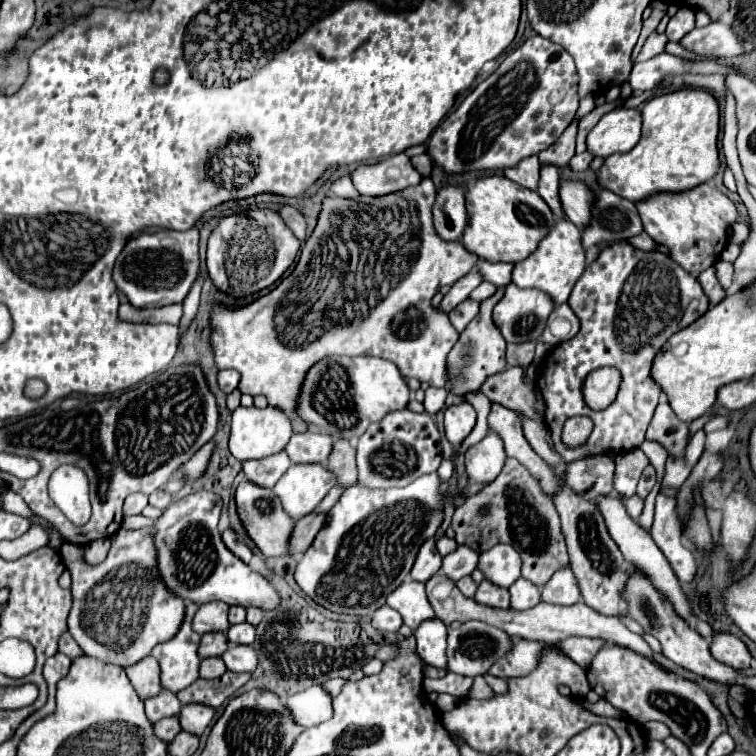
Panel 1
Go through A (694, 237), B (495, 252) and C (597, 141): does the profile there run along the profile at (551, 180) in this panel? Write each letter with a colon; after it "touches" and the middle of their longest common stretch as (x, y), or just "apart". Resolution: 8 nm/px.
A: apart
B: touches (546, 203)
C: apart

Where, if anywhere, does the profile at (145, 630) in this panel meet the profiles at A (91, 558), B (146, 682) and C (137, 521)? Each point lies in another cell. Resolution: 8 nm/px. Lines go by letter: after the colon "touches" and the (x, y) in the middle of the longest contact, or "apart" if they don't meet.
A: touches (101, 561)
B: touches (138, 662)
C: touches (136, 528)

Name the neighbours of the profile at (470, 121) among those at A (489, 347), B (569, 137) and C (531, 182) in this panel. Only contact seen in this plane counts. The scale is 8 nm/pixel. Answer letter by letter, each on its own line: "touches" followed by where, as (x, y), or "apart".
A: apart
B: touches (557, 137)
C: touches (519, 161)

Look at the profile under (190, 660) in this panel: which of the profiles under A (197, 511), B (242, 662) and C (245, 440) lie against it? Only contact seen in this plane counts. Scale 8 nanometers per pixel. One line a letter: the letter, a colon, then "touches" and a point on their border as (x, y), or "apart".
A: touches (193, 602)
B: apart
C: apart

